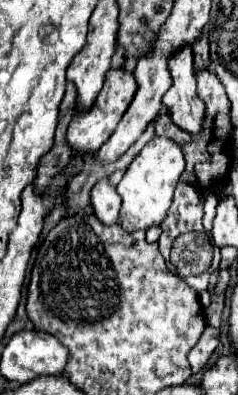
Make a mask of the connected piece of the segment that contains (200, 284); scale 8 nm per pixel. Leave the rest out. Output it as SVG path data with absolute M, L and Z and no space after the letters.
M215 252L215 264L211 264L211 268L209 268L207 272L203 272L203 274L199 274L199 276L189 276L189 278L183 278L183 280L185 280L191 288L195 288L197 292L207 290L207 286L209 286L209 276L211 276L213 270L217 270L217 258L219 258L219 252Z

